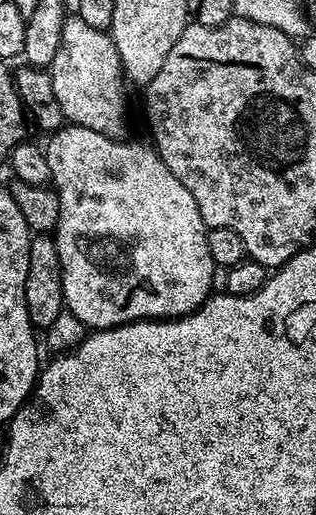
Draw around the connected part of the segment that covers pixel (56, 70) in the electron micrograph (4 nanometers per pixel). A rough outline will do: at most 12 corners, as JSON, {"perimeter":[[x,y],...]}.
{"perimeter":[[66,18],[48,73],[72,126],[124,136],[108,30]]}

